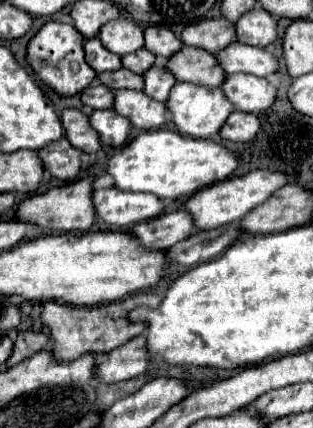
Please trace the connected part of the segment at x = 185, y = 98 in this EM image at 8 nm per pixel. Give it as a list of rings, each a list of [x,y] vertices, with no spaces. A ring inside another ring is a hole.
[[[177,82],[171,88],[169,100],[165,102],[167,110],[171,112],[171,120],[175,124],[175,128],[183,134],[183,136],[191,136],[191,138],[211,138],[213,134],[219,132],[219,128],[225,124],[227,116],[233,112],[231,102],[223,96],[221,88],[207,88],[207,86],[197,86],[197,84],[189,84],[189,82]]]

